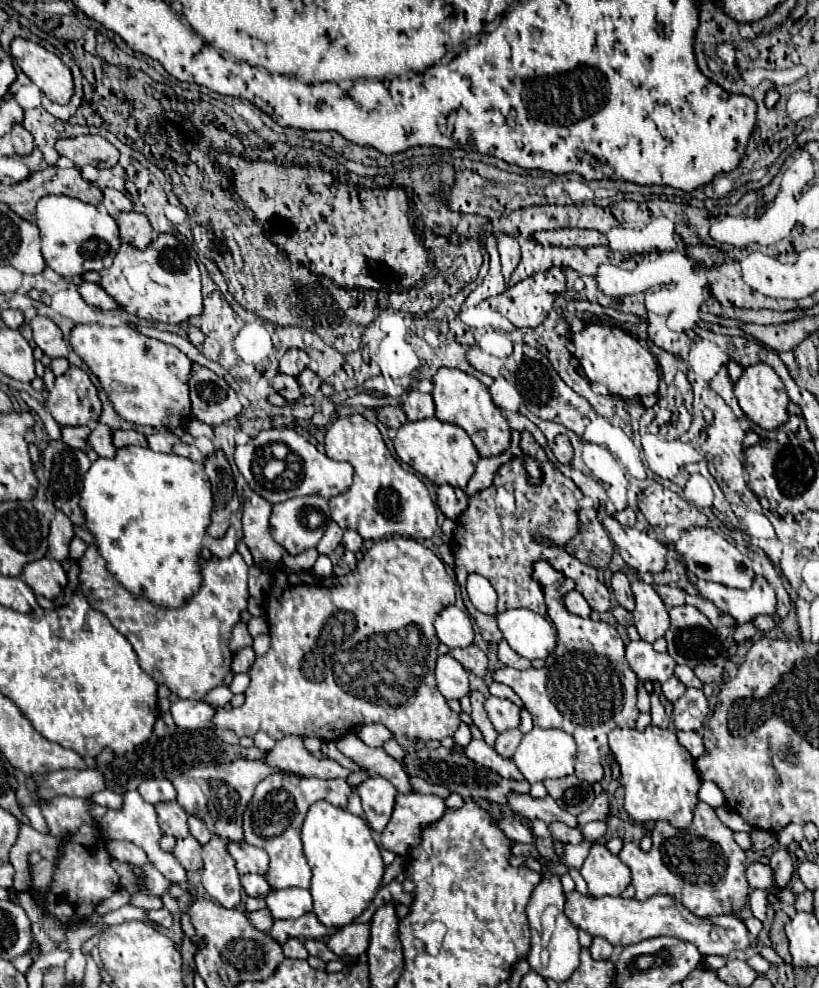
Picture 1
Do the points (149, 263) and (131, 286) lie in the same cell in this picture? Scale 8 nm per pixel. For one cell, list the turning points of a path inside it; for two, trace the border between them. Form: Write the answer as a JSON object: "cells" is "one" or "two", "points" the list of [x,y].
{"cells":"one","points":[[141,274]]}

